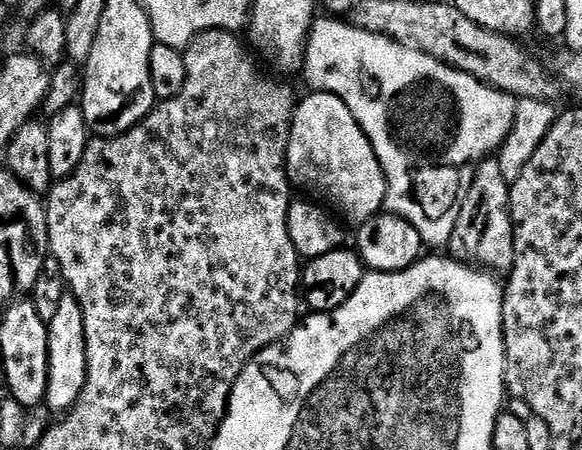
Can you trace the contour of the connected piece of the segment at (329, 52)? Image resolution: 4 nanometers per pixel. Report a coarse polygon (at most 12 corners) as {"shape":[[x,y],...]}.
{"shape":[[319,17],[301,75],[345,101],[386,210],[443,249],[473,169],[515,183],[559,115]]}

